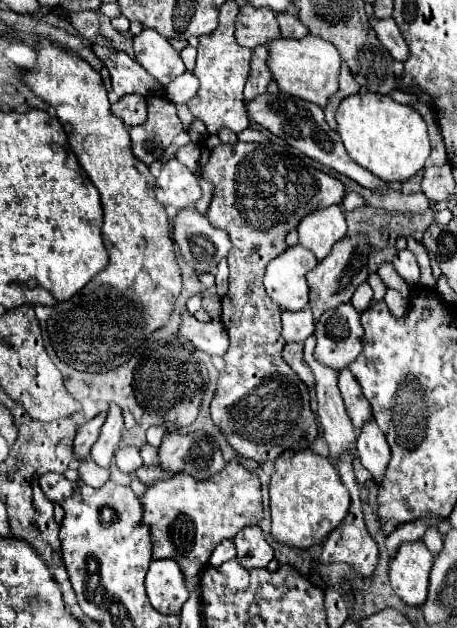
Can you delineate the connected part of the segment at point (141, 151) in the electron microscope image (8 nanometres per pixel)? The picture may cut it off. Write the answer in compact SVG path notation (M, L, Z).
M153 95L147 99L149 105L149 117L143 125L131 127L131 149L137 159L141 159L145 165L151 165L153 161L159 161L163 151L171 145L173 137L183 131L183 125L177 117L175 105L161 97Z

